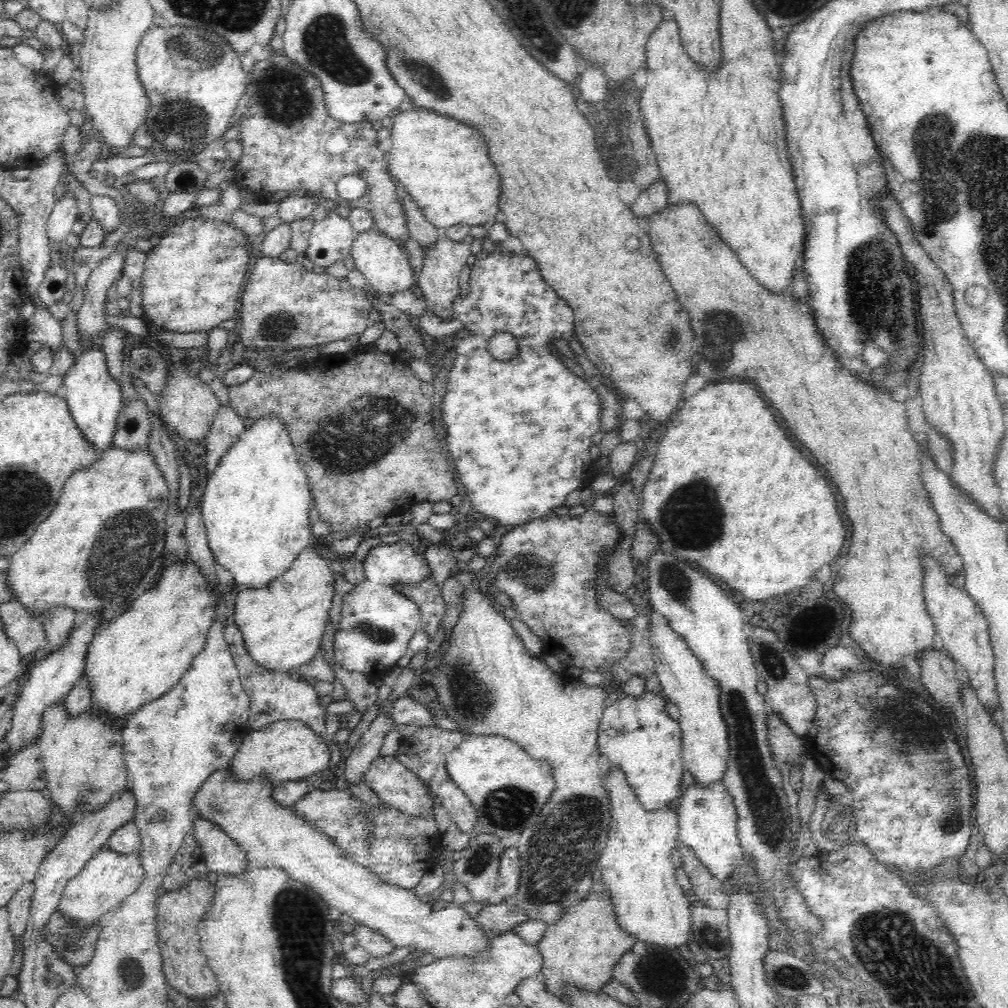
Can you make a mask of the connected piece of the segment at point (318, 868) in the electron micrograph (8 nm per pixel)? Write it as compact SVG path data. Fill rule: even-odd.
M230 766L222 770L216 770L199 787L195 800L196 811L204 815L210 821L216 823L234 842L245 852L247 864L252 866L276 866L288 872L292 879L317 891L323 898L326 906L336 914L346 914L357 926L365 926L377 932L395 948L410 948L418 950L420 954L432 956L433 960L444 960L444 958L478 958L488 948L492 938L487 931L482 929L472 915L468 914L461 905L448 903L442 910L434 910L431 900L422 902L414 890L408 890L398 885L386 882L378 874L375 874L366 866L354 863L346 857L346 853L336 845L332 837L326 835L320 827L308 821L300 811L295 810L295 805L283 806L275 800L275 786L267 774L258 774L247 781L236 779Z

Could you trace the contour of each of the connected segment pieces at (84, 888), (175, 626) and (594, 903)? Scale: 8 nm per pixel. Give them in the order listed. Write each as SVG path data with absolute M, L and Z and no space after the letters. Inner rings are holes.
M112 849L100 850L92 855L80 874L67 882L58 909L72 917L78 927L85 927L102 918L112 908L118 907L130 894L134 894L144 879L145 869L141 853L132 851L120 854Z
M188 555L183 559L176 558L176 562L172 566L163 567L161 573L157 577L155 584L148 590L145 590L138 598L135 598L132 604L128 607L123 614L118 617L114 617L111 622L108 622L106 627L100 628L92 642L88 646L88 652L86 654L86 665L83 676L86 679L90 679L90 685L92 685L92 704L102 714L108 716L108 718L122 719L127 715L130 716L133 712L136 712L144 703L150 702L154 699L160 698L160 695L166 694L179 680L180 677L190 668L192 661L195 660L196 655L200 654L204 650L206 645L206 638L208 638L208 632L210 632L210 626L214 624L216 616L218 616L218 609L224 607L224 592L216 591L214 583L200 571L200 565L196 565L196 561L192 560L192 557Z
M606 886L602 892L591 893L582 900L574 903L571 907L566 907L563 913L552 923L547 926L542 938L537 942L538 950L542 955L542 974L546 980L546 989L554 993L561 999L561 986L564 983L574 983L578 987L586 987L597 991L606 986L612 979L614 965L636 944L636 935L630 931L622 929L618 922L618 915L614 910L614 903L607 892Z

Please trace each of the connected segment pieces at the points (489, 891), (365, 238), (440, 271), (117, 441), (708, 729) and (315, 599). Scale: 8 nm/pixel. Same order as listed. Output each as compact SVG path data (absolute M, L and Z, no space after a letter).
M480 832L463 850L464 857L453 861L458 882L466 886L475 902L485 903L496 898L500 856L505 848L498 835Z
M372 229L357 235L352 244L351 257L354 259L355 269L364 275L371 291L381 297L389 299L395 293L406 291L410 286L414 286L416 272L410 266L402 245L385 234L380 234Z
M441 231L433 243L421 248L424 260L422 260L422 268L418 272L418 286L426 295L428 311L444 321L450 320L450 317L448 317L448 314L450 314L449 308L452 306L452 301L460 293L458 279L471 254L470 243L466 240L461 242L450 240Z
M140 399L122 405L116 415L116 426L111 438L112 446L124 447L124 449L148 447L149 422L147 414L148 407Z
M646 604L646 608L654 673L660 679L667 699L679 708L677 721L683 733L681 754L684 767L698 785L723 779L729 760L729 731L720 708L720 683L706 673L702 659L694 655L686 637L674 631L674 627L670 626L670 619L656 611L652 604Z
M309 540L297 557L276 578L268 581L263 587L239 588L234 608L234 623L244 635L246 650L260 665L270 669L291 671L300 666L310 664L322 646L322 638L328 626L328 612L332 608L332 598L336 592L336 576L330 568L329 554L332 553L332 544L326 540Z

